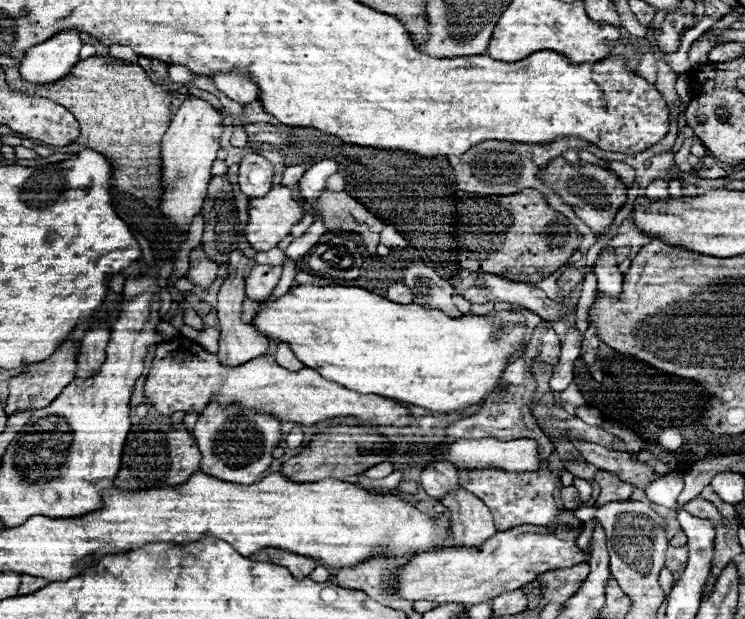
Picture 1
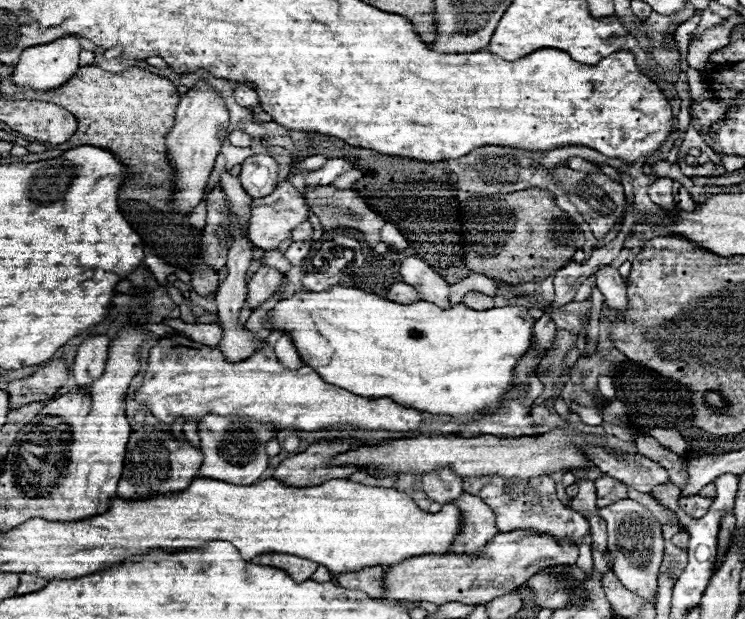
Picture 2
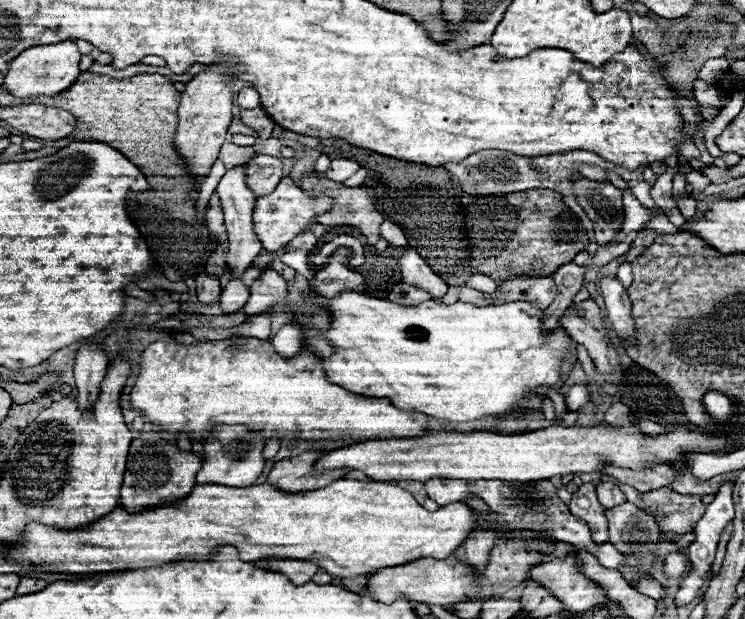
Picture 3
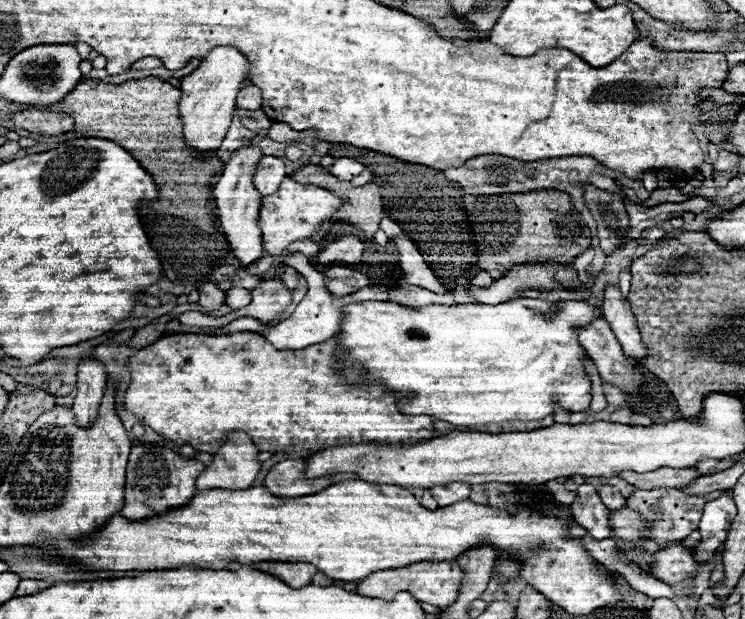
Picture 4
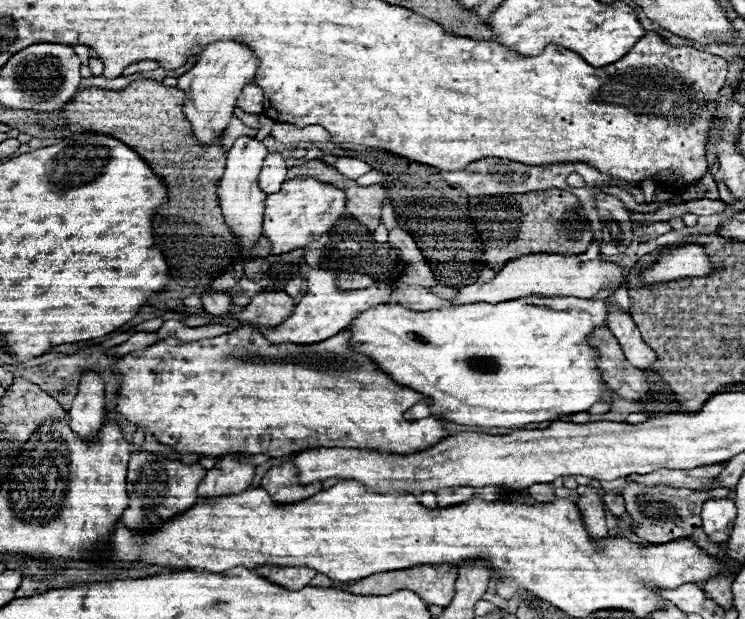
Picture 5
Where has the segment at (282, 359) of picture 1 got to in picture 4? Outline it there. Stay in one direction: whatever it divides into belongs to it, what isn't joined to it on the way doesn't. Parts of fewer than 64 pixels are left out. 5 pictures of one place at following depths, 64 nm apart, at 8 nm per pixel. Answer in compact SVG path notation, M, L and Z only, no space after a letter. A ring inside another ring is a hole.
M300 252L288 254L288 256L284 258L284 262L286 262L288 266L296 268L296 272L302 274L302 276L308 280L308 294L304 296L304 300L298 304L298 308L294 310L294 314L292 314L288 320L280 322L280 324L274 326L274 328L270 328L270 326L268 326L268 328L262 328L260 320L256 320L256 318L238 318L238 320L234 320L232 324L228 324L228 326L224 326L224 328L206 330L204 334L246 332L246 330L258 332L258 330L264 330L264 336L268 338L268 342L274 344L278 350L300 350L300 348L306 348L306 346L312 346L312 344L320 344L320 342L324 342L324 340L330 340L330 338L338 332L338 328L340 328L340 324L342 324L342 310L344 310L344 306L348 306L348 304L352 304L352 302L356 302L356 300L388 300L388 288L384 288L384 286L368 286L368 288L362 288L362 290L358 290L358 292L354 292L354 294L348 294L348 296L342 296L342 298L334 298L334 296L330 296L330 292L326 290L326 284L324 284L322 274L308 262L308 258L306 258L304 254L300 254Z

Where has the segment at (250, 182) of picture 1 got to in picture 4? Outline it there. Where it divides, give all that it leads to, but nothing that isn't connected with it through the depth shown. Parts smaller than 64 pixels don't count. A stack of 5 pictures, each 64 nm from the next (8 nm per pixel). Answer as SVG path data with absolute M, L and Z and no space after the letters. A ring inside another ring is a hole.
M262 156L262 160L256 164L256 172L254 172L254 186L256 190L266 196L278 190L280 182L286 178L286 170L284 170L284 162L282 158L276 156Z

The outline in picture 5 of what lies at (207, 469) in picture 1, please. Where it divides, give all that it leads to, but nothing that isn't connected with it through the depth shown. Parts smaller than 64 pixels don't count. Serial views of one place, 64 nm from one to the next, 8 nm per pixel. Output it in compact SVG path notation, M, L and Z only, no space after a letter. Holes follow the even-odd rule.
M232 452L232 456L218 456L214 468L206 472L206 476L198 484L198 496L224 496L238 494L250 488L254 478L254 464L240 462L242 458L250 458L248 452Z

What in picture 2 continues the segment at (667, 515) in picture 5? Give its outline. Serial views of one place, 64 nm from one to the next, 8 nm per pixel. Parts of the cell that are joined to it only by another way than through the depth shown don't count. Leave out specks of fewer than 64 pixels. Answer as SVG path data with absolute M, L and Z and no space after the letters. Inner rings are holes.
M690 496L690 498L680 498L678 504L692 518L701 518L704 514L708 514L708 508L712 506L712 500L702 498L702 496Z

